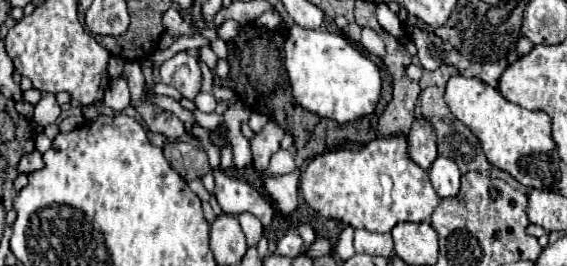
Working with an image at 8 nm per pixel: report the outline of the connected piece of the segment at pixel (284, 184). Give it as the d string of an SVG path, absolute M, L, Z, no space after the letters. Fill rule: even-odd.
M298 169L288 175L264 177L264 189L274 199L282 215L292 215L298 207L298 190L301 172Z

